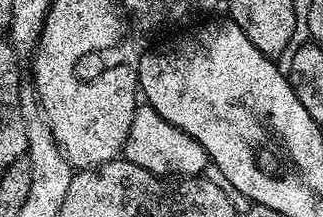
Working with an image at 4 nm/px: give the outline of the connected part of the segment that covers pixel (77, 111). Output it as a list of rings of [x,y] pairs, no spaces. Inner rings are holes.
[[[110,64],[92,82],[80,81],[79,91],[83,91],[83,107],[75,103],[63,119],[59,119],[59,115],[51,115],[51,111],[44,111],[43,115],[72,168],[91,170],[122,154],[135,110],[139,106],[138,72],[132,66]]]

